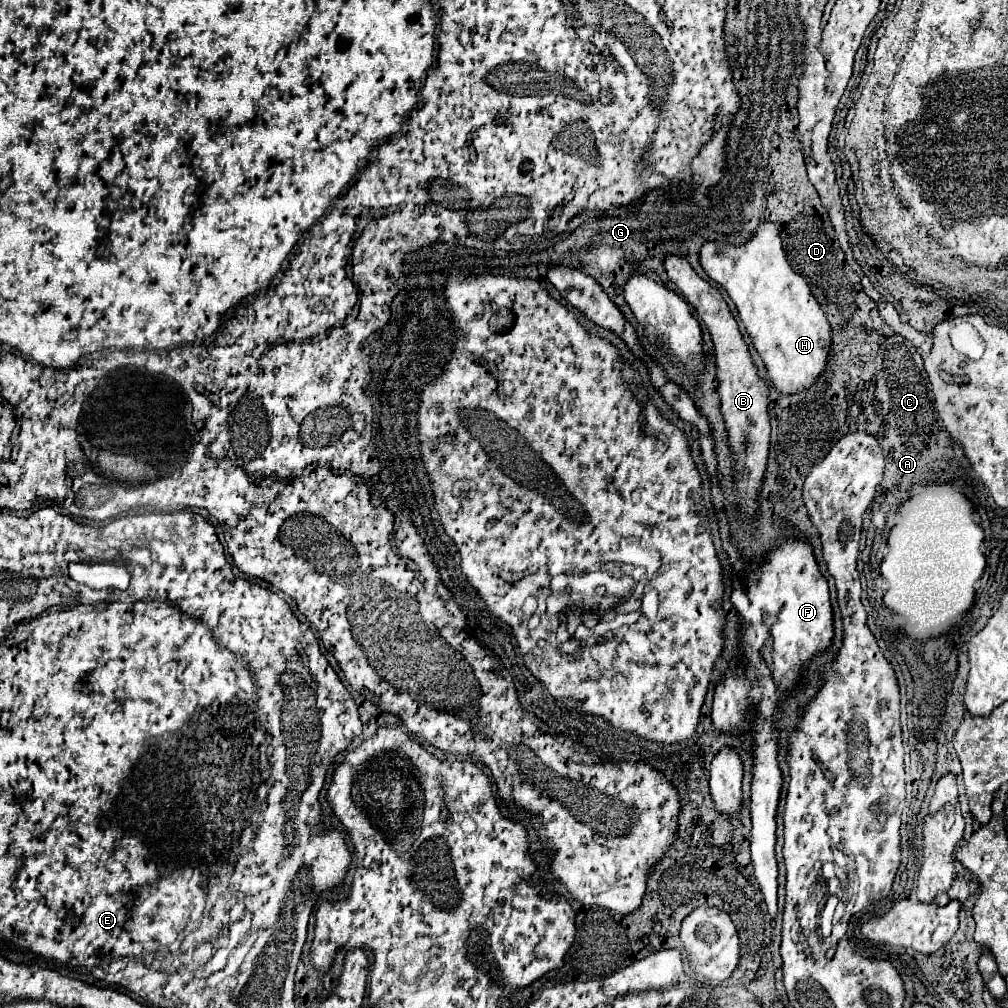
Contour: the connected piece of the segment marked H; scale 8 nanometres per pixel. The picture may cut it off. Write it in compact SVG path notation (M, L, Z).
M760 220L750 238L740 246L706 240L700 248L700 264L736 304L774 386L782 394L794 394L808 388L826 368L830 352L830 324L806 280L792 270L776 224Z

